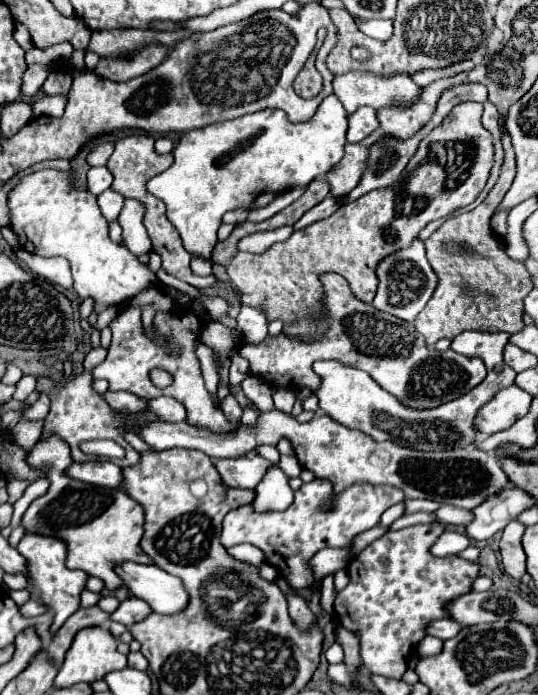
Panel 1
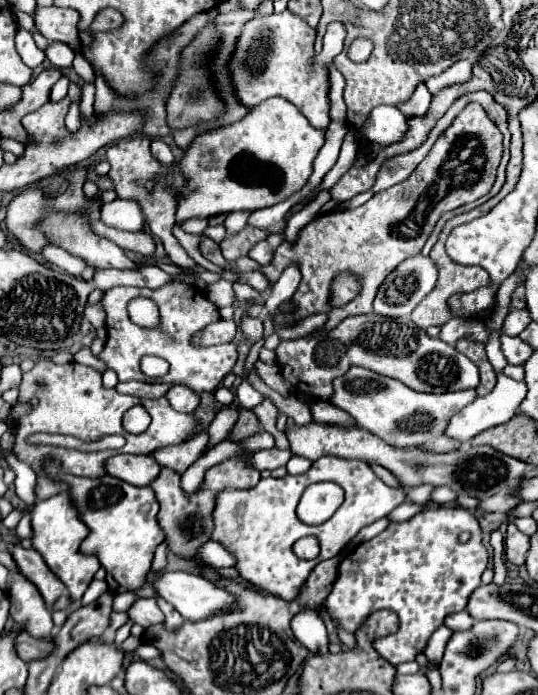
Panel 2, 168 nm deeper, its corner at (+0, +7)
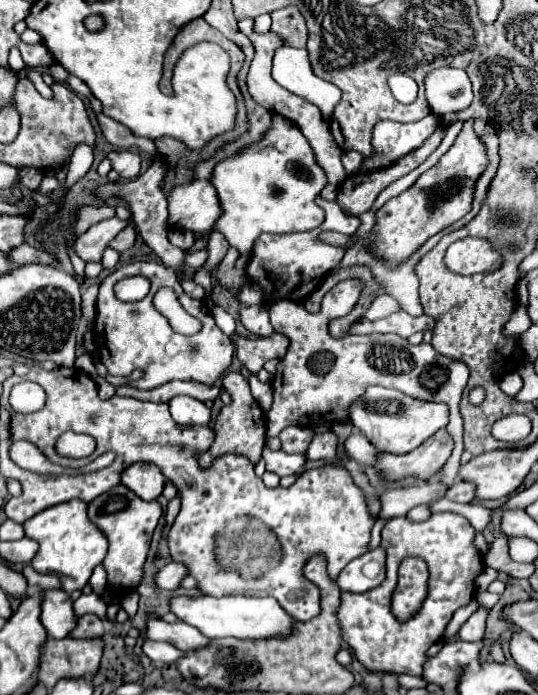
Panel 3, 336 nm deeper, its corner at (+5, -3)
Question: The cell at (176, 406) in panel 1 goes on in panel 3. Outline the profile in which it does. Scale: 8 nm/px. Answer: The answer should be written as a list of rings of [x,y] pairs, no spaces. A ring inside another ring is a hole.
[[[187,396],[173,398],[169,402],[169,412],[173,420],[183,426],[191,426],[191,424],[207,426],[211,422],[211,410],[203,402],[195,398],[187,398]]]

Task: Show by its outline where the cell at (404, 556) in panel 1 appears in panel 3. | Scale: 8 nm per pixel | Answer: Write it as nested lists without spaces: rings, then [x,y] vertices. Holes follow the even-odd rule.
[[[433,514],[425,522],[393,518],[383,528],[383,548],[387,550],[387,576],[375,590],[363,594],[343,592],[339,622],[345,644],[369,670],[397,670],[397,674],[421,676],[427,650],[439,642],[455,610],[467,606],[475,596],[475,578],[483,572],[483,556],[473,546],[475,528],[459,514]],[[405,556],[421,556],[429,566],[429,596],[419,614],[409,622],[399,622],[391,614],[391,594],[398,581],[399,562]]]

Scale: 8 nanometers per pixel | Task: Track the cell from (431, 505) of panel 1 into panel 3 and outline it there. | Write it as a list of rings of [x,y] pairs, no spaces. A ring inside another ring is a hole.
[[[459,480],[459,484],[453,484],[447,492],[447,498],[455,502],[473,502],[475,500],[475,484],[467,480]]]

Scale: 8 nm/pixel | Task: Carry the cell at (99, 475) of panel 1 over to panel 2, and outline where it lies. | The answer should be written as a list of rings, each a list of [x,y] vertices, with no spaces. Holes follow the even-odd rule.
[[[118,454],[104,462],[106,474],[120,478],[132,486],[148,486],[160,472],[160,464],[150,456]]]

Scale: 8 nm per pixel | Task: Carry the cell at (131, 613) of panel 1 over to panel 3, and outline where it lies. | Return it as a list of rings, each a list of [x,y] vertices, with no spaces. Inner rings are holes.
[[[151,620],[147,624],[147,636],[151,640],[161,640],[177,646],[183,652],[193,652],[199,648],[205,648],[211,640],[203,636],[197,628],[185,624],[185,622],[175,622],[169,624],[165,620]]]

